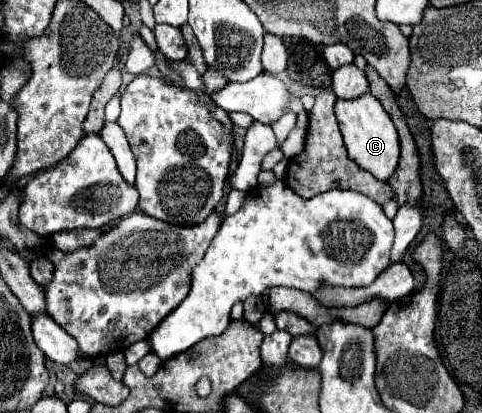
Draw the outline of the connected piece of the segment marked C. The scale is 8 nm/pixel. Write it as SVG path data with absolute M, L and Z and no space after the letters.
M363 94L355 100L337 100L335 102L335 116L345 140L345 148L349 156L363 168L369 170L377 180L389 180L393 168L397 168L399 160L399 140L393 122L389 120L387 112L381 108L381 102L371 94Z

